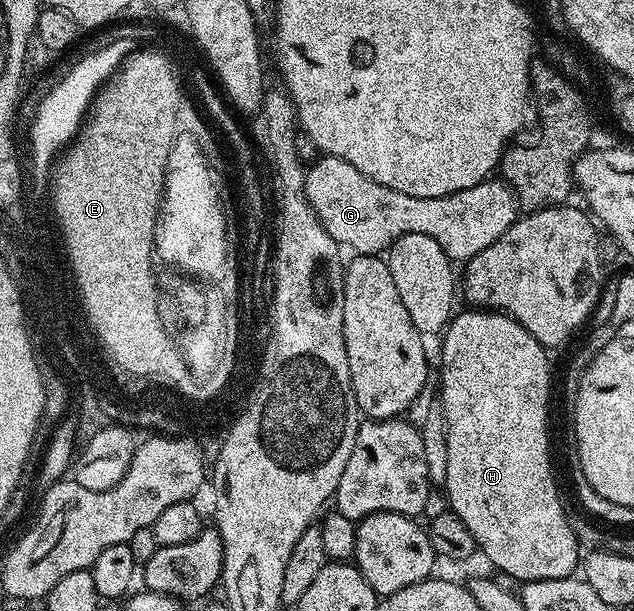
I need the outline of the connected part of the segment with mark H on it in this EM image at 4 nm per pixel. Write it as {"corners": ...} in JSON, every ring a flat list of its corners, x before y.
{"corners":[[466,310,460,314,452,315,450,323,447,324,445,331,442,333,443,339,443,385,439,388,438,399,443,406,443,417,447,423,447,445,449,446,448,472,445,483,445,495,450,511,457,514,457,518,461,518,461,522,465,522,465,526,469,526,469,534,473,534,475,543,480,553,487,555,487,560,495,568,500,568,507,576,512,576,518,582,526,582,529,580,565,580,572,575,571,572,580,567,581,564,581,547,575,540,574,531,571,529,570,522,567,520,566,510,564,508,564,497,559,495,556,487,552,487,551,475,547,469,547,455,553,451,553,448,545,448,545,438,541,438,541,434,525,434,525,334,529,334,529,330,525,330,525,326,521,326,511,316,506,316,503,312,492,312,490,310]]}

